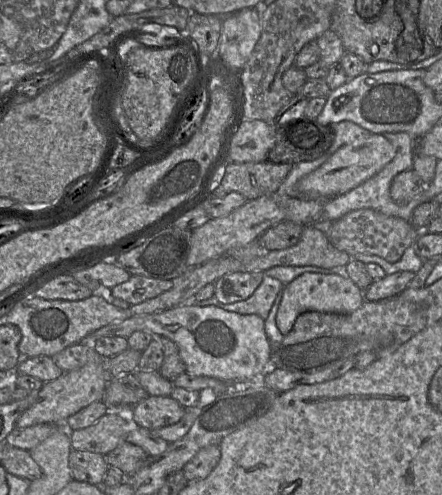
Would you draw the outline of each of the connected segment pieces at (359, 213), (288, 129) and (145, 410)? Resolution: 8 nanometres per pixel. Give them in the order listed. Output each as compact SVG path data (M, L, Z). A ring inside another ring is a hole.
M360 209L335 221L325 234L335 248L351 257L357 254L369 254L379 256L389 263L395 263L401 259L408 247L414 246L420 233L421 231L402 218L387 216L371 209Z
M303 118L289 121L284 125L275 125L275 145L268 153L266 160L277 164L296 165L310 162L324 155L332 146L334 131L329 125L321 125L316 119Z
M150 396L132 407L129 418L132 423L148 430L155 430L177 423L185 408L170 396Z

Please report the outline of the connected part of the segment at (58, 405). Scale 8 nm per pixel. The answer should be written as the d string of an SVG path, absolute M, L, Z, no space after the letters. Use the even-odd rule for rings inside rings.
M95 356L85 366L64 372L57 379L43 384L38 392L35 403L29 407L16 421L17 428L27 428L37 424L64 424L68 417L77 413L89 404L103 400L104 391L109 382L108 372L105 370L105 360Z

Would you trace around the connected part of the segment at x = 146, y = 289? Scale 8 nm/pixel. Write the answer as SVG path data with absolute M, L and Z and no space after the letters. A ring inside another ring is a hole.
M131 275L129 280L114 286L107 292L115 298L128 302L130 305L136 305L158 296L171 289L172 286L172 280Z

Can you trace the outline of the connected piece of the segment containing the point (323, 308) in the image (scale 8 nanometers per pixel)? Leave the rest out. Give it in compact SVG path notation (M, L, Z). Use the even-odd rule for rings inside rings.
M306 272L282 289L282 298L276 314L276 325L285 336L292 329L298 315L306 311L350 314L365 302L364 291L347 277L336 274Z

